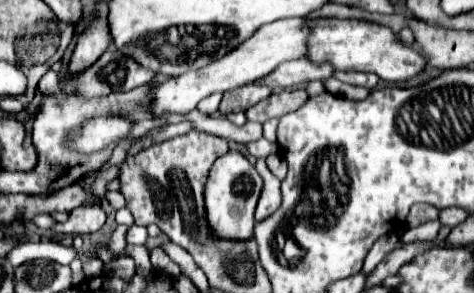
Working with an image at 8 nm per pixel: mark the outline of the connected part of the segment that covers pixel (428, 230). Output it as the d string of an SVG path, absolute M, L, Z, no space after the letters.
M428 221L420 227L414 227L418 231L418 239L428 239L428 241L434 241L438 231L440 231L440 223L438 221Z

